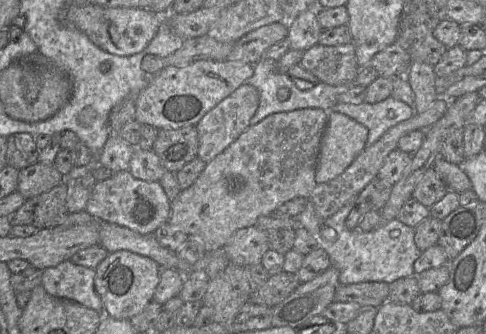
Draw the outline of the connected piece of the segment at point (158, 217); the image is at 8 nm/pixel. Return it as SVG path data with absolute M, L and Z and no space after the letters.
M127 169L96 181L90 190L85 211L101 222L125 226L142 234L153 234L157 228L169 221L171 201L159 181L135 178Z

